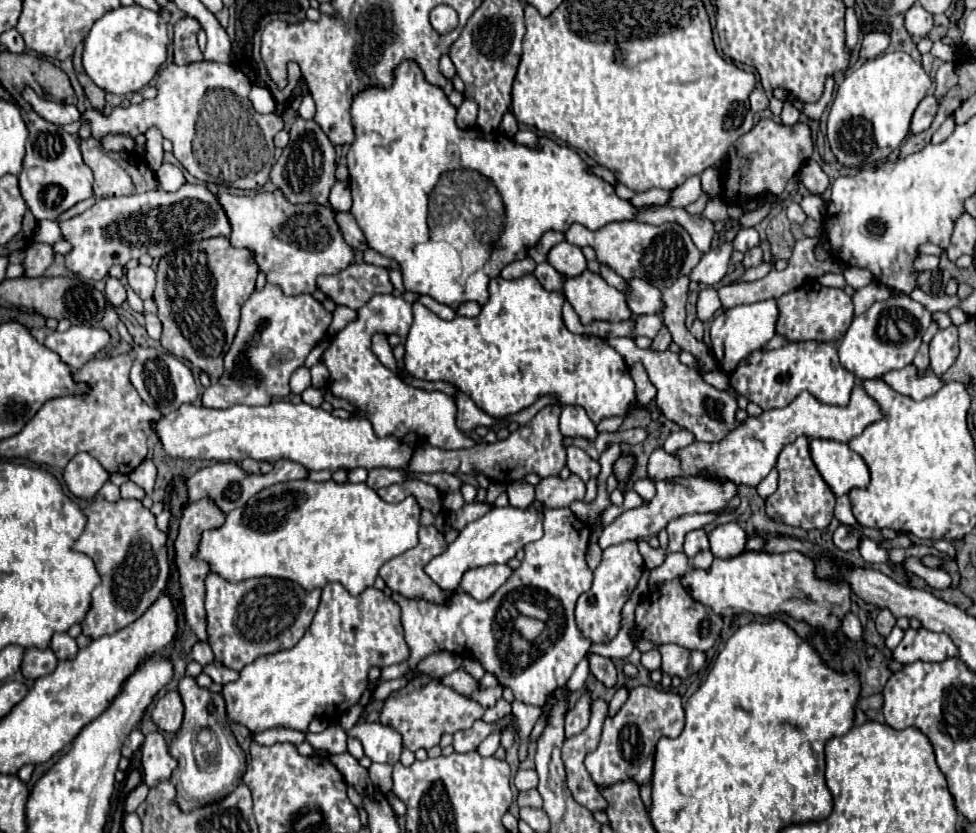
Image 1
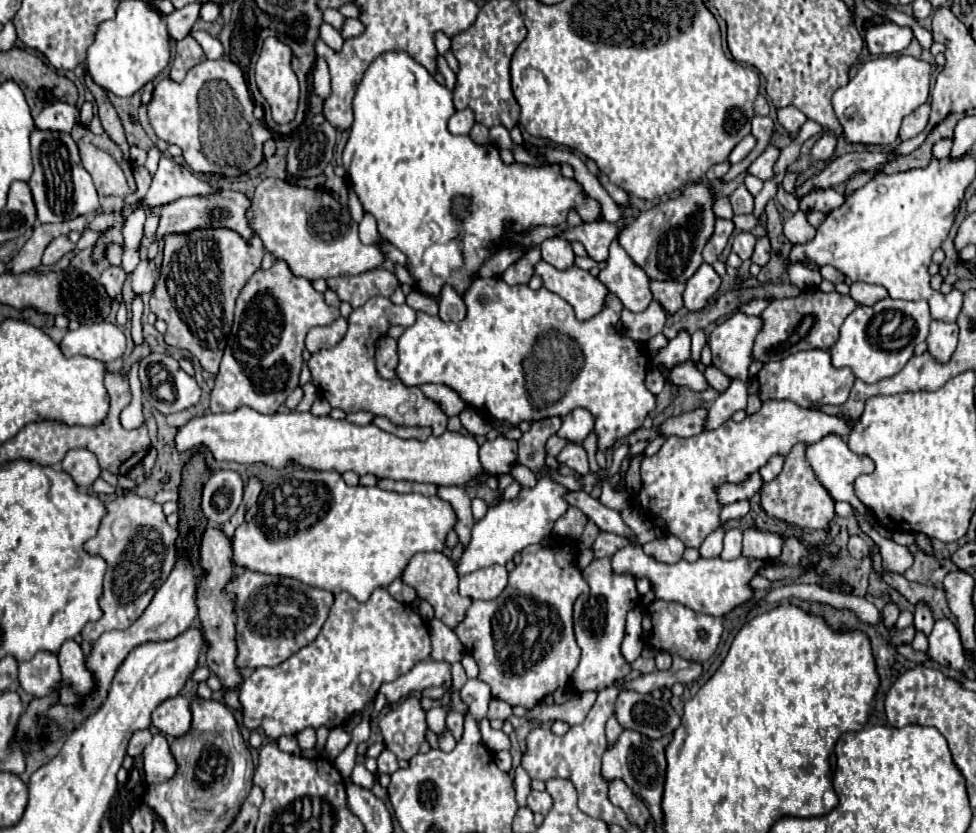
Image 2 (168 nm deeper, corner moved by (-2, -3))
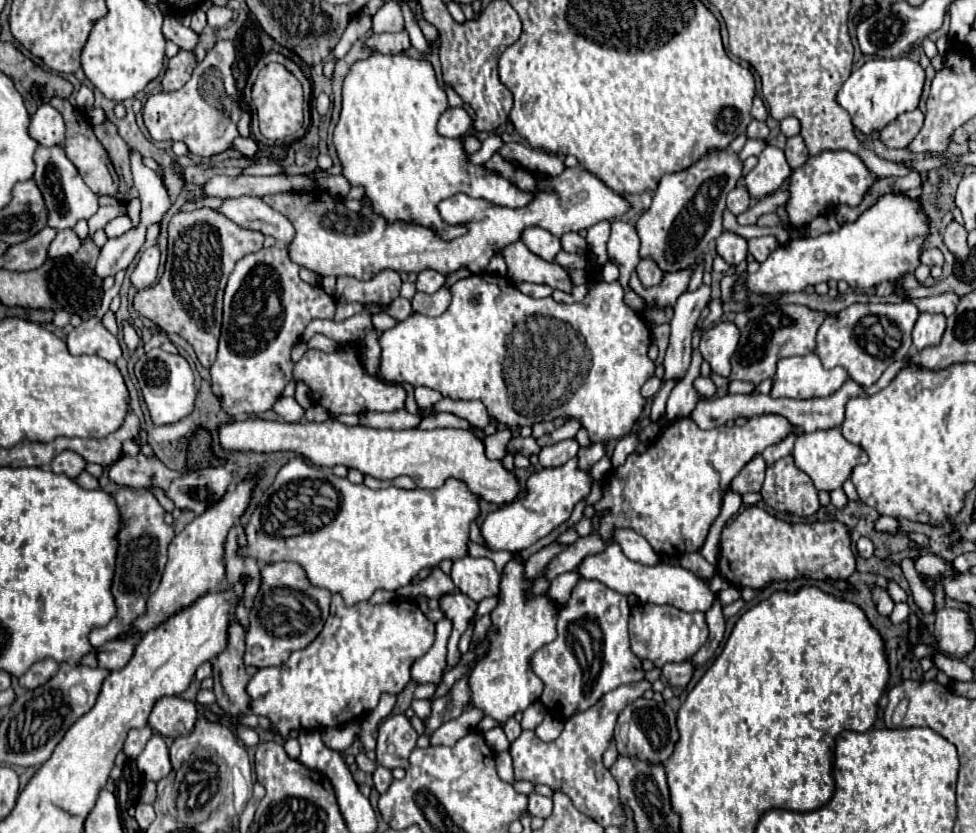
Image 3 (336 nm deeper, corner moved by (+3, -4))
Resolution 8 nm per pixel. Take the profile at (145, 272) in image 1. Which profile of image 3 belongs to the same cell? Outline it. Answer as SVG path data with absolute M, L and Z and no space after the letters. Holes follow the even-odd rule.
M151 246L141 254L139 264L131 274L131 282L133 282L135 288L141 290L141 288L147 288L147 286L151 286L155 282L157 268L159 268L159 258L161 258L159 246Z

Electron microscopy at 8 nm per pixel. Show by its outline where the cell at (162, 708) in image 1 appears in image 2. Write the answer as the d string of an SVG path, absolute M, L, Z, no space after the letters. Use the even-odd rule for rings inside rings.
M182 695L162 701L152 713L152 725L172 737L184 735L190 729L190 719L190 701Z

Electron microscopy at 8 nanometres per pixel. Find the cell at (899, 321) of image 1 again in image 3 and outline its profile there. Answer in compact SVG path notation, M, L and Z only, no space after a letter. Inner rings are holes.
M913 302L899 304L851 304L841 312L827 316L817 332L817 348L823 368L843 366L849 378L861 386L871 386L893 364L907 356L911 348L911 330L919 310Z

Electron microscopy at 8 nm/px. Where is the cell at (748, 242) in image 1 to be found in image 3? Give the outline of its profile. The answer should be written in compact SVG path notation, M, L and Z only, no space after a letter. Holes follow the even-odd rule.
M723 232L717 238L717 254L731 266L737 266L739 262L743 262L747 258L747 240L731 234L731 232Z

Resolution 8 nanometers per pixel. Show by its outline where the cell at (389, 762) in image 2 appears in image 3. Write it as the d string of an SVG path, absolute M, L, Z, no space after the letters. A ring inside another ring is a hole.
M379 766L379 768L375 770L375 774L373 774L373 784L375 784L377 792L379 792L379 794L387 792L387 788L389 788L389 784L391 784L391 782L393 782L391 770L389 770L389 768L383 768L383 766Z

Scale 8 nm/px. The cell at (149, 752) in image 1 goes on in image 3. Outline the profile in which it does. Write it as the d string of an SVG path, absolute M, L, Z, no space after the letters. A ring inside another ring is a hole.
M153 734L143 752L137 758L137 768L145 776L145 780L161 780L171 772L171 762L169 762L169 750L159 734Z

